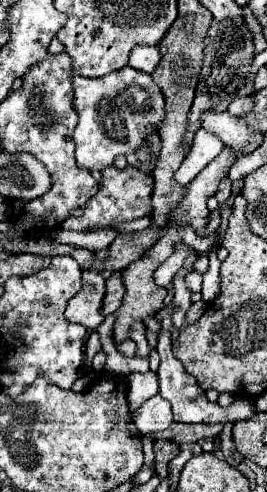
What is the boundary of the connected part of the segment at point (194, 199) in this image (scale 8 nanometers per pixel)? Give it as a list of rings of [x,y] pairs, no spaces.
[[[225,146],[223,152],[213,158],[197,176],[195,180],[191,180],[187,184],[187,196],[185,196],[185,202],[183,202],[183,210],[179,210],[179,214],[183,216],[185,210],[187,210],[187,216],[191,218],[191,224],[193,224],[193,230],[203,236],[209,222],[207,222],[207,216],[209,216],[209,210],[207,210],[207,198],[213,196],[217,192],[217,186],[219,182],[223,180],[223,176],[229,172],[229,168],[239,160],[243,158],[245,152],[239,152],[231,146]]]

